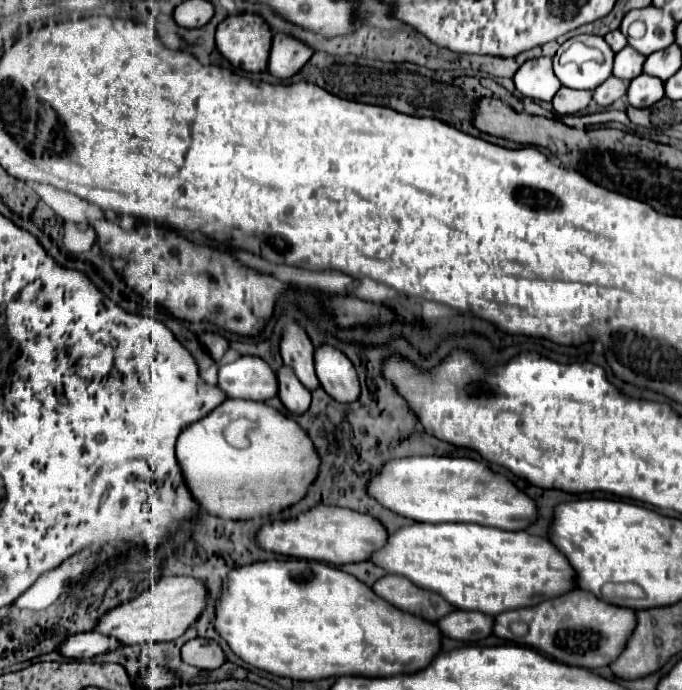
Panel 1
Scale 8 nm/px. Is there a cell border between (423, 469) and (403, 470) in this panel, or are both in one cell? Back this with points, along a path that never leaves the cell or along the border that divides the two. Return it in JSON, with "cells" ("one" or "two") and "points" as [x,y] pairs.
{"cells":"one","points":[[403,469]]}

